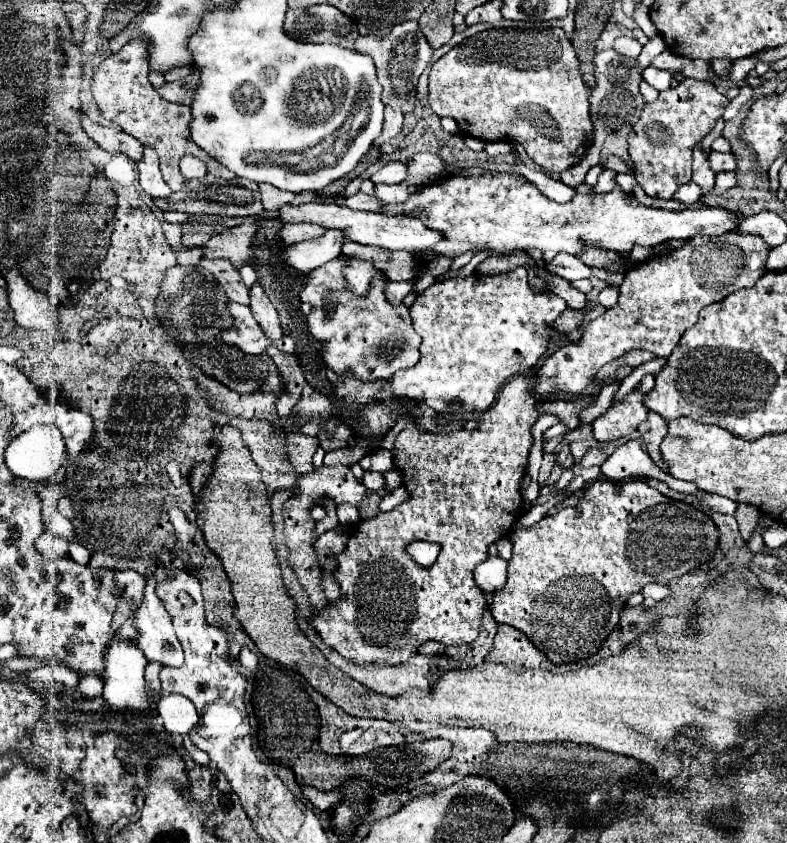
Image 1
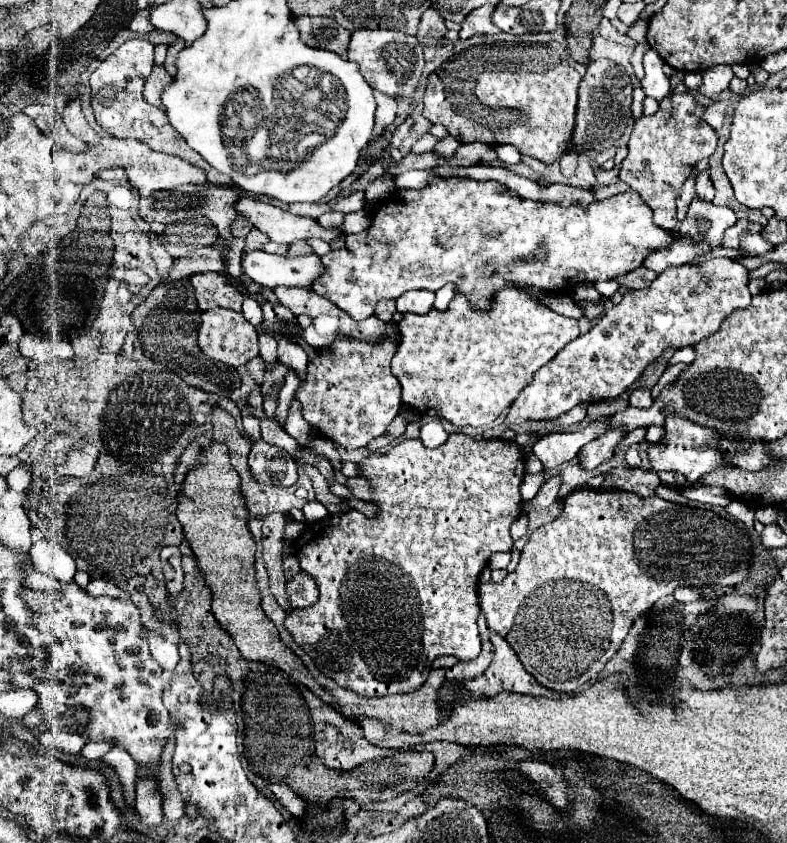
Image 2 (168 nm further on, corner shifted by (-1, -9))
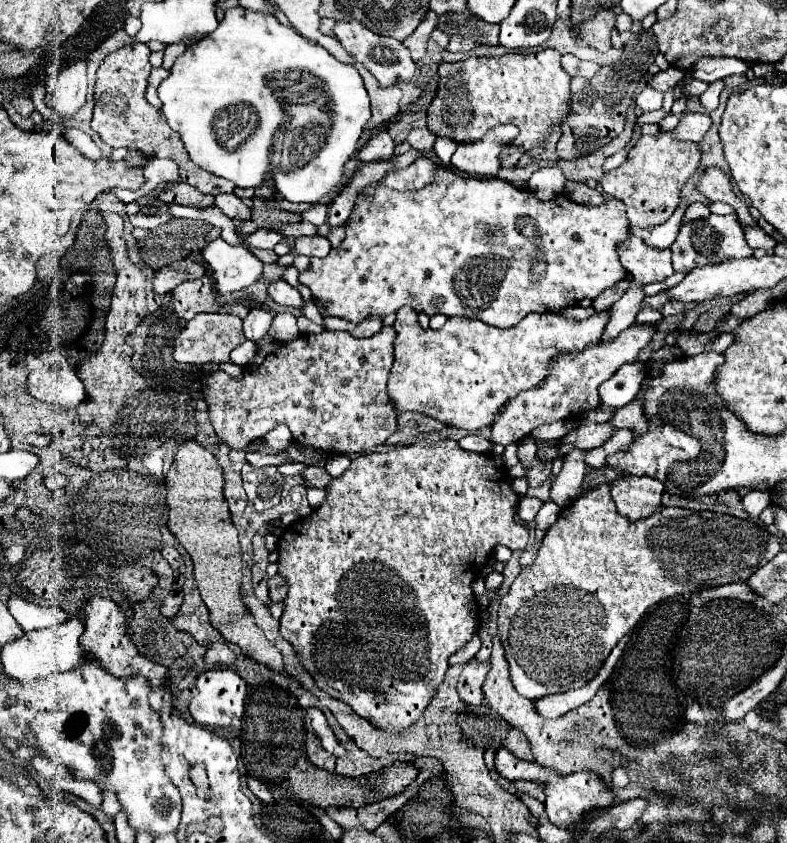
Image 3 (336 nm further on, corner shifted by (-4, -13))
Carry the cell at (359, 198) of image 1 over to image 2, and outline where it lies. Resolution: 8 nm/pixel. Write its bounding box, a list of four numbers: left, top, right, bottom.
[316,211,344,227]

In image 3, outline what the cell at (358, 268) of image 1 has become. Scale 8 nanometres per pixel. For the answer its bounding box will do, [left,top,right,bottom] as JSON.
[299,167,631,329]

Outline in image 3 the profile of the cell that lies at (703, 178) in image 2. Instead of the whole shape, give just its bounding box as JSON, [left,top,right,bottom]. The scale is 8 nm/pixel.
[683,201,711,223]

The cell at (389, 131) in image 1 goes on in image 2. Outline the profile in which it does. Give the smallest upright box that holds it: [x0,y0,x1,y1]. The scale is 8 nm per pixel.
[372,91,396,139]

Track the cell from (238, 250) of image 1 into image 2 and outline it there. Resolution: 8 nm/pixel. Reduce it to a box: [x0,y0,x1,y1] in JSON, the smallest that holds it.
[168,247,224,281]

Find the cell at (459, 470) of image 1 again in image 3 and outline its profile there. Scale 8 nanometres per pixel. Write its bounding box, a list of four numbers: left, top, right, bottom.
[279,439,529,731]

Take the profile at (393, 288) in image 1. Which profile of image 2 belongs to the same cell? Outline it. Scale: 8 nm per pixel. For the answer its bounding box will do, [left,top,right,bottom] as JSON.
[374,301,396,321]

